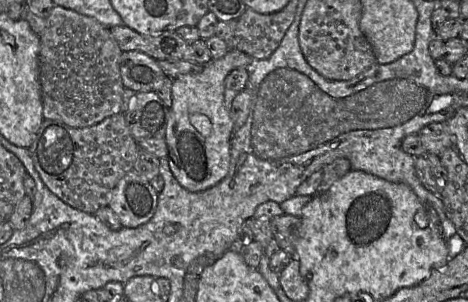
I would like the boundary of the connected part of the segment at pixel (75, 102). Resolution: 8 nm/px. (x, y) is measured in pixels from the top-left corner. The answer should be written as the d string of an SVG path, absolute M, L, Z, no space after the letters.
M55 5L40 35L39 80L43 117L83 128L121 113L125 89L120 75L123 51L109 27L74 10Z

